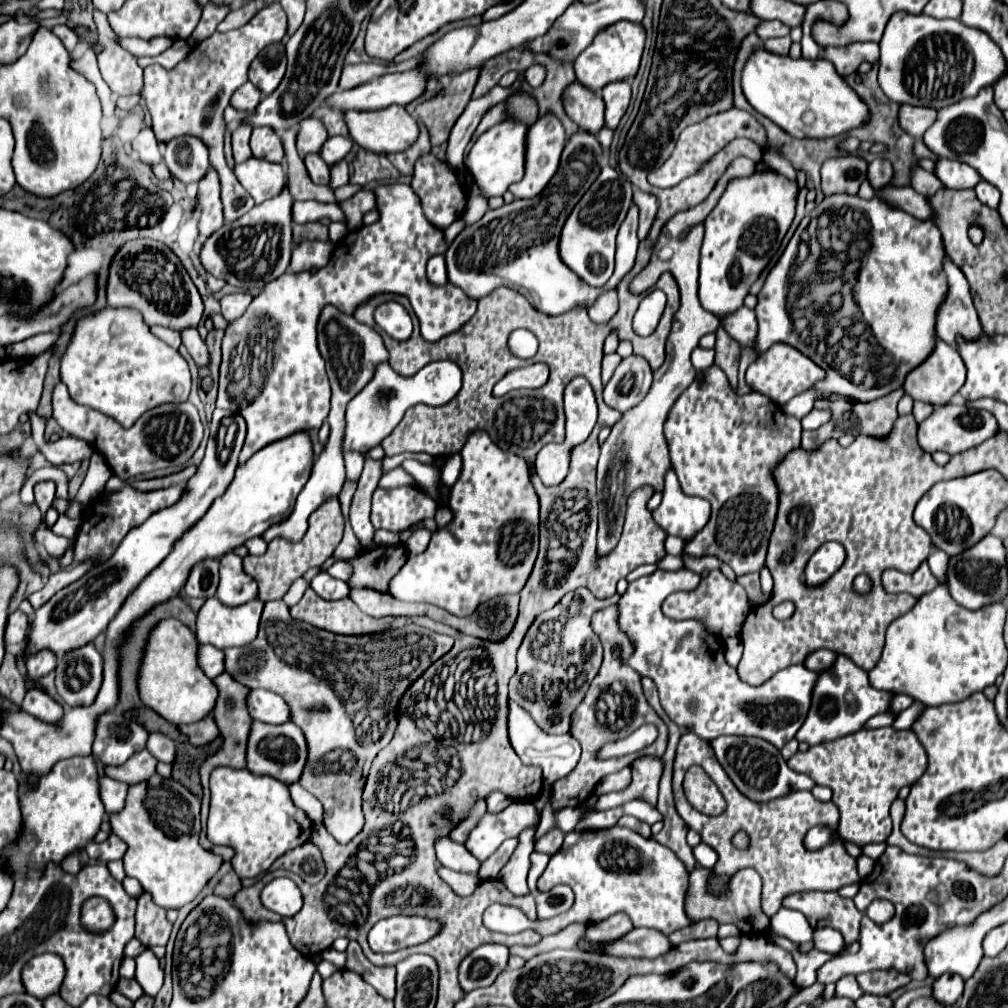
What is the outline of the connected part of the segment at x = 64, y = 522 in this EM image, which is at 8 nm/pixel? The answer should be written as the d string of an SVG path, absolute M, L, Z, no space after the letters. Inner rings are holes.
M61 514L51 530L56 535L73 538L80 528L80 523L82 523L81 519L72 519Z

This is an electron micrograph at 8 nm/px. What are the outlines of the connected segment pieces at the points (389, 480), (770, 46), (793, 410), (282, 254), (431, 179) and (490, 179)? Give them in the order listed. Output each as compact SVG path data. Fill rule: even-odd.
M396 467L396 469L388 471L388 473L384 473L382 479L380 479L380 483L378 483L378 487L404 487L404 485L408 485L408 487L418 487L418 489L422 489L424 493L428 493L428 489L426 489L426 487L420 487L420 485L416 483L416 479L414 479L412 475L408 475L402 467Z
M780 37L780 39L764 41L764 49L768 49L770 53L776 53L776 55L788 55L790 45L792 45L790 37Z
M808 393L808 395L800 395L800 397L794 397L788 405L784 405L784 413L796 417L796 419L804 419L812 407L814 407L814 401L816 401L816 393Z
M284 189L278 197L256 205L244 217L234 223L226 223L216 233L212 233L200 251L202 267L214 275L238 285L242 289L264 287L268 281L280 277L292 255L292 197ZM260 239L260 243L258 243Z
M424 155L416 161L414 167L414 177L412 177L412 189L414 193L420 197L422 203L422 211L426 215L426 219L436 227L436 229L446 229L448 225L452 225L464 211L466 205L466 193L462 191L462 187L458 185L456 175L448 169L448 165L444 161L438 161L434 155Z
M504 119L502 123L494 125L486 133L482 133L478 137L478 141L474 143L474 147L470 149L464 165L466 165L468 173L472 175L474 183L478 185L480 195L484 199L502 197L512 183L518 183L522 179L522 175L524 175L526 131L528 131L526 125L522 125L518 121L512 121L512 119Z

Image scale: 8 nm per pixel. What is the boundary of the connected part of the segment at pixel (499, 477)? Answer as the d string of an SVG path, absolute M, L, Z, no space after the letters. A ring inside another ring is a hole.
M486 431L472 433L460 455L462 475L450 489L448 501L448 507L454 511L454 519L432 535L424 553L404 563L396 577L392 577L392 583L388 583L388 595L400 601L430 603L456 617L468 617L484 601L500 595L520 593L520 589L526 585L538 553L538 495L530 481L528 463L522 457L506 453L494 445Z

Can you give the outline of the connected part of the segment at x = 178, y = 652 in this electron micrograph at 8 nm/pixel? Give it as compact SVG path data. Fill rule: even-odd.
M164 619L152 631L146 657L140 669L140 699L174 725L190 725L212 715L216 707L216 685L204 675L198 663L198 639L178 619Z

